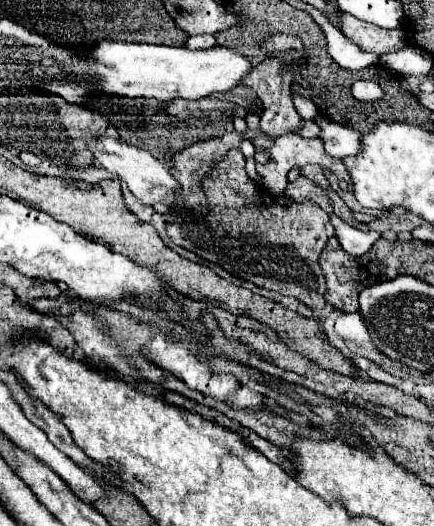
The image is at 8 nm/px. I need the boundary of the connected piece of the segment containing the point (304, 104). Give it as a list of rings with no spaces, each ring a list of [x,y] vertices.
[[[291,93],[291,98],[297,113],[304,120],[312,120],[317,114],[319,114],[318,108],[310,100],[297,96],[293,93]]]

